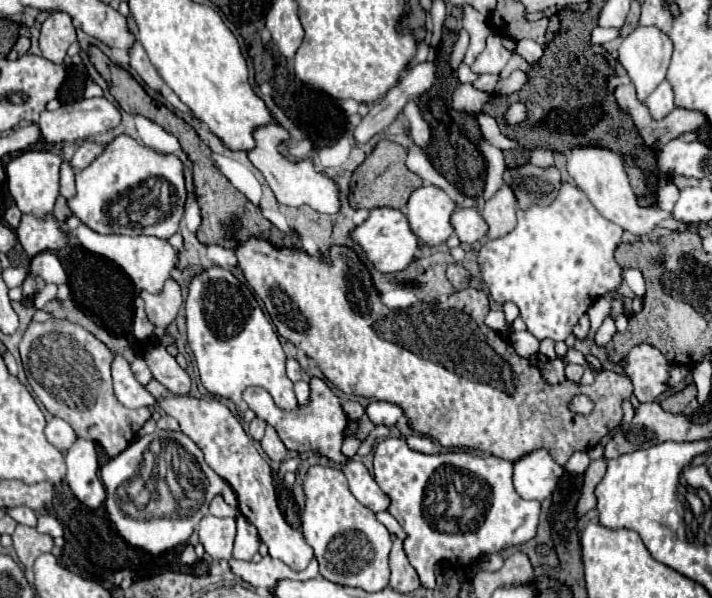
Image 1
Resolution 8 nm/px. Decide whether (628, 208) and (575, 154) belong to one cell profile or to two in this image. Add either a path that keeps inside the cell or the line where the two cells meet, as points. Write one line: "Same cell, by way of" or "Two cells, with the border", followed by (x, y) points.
Same cell, by way of (604, 184)

